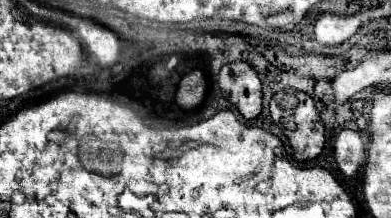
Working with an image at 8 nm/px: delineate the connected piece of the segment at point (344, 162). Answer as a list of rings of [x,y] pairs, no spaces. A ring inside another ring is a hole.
[[[343,129],[335,139],[335,161],[345,177],[353,177],[365,163],[365,143],[359,131]]]

